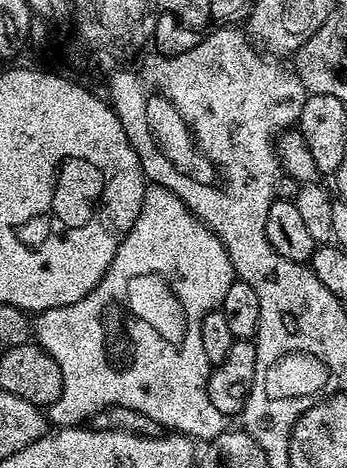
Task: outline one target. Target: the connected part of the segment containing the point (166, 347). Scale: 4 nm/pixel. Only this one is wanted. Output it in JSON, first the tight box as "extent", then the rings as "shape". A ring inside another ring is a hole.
{"extent":[34,186,236,441],"shape":[[[148,186],[147,191],[143,194],[141,213],[137,217],[137,221],[133,221],[133,229],[129,229],[125,241],[121,241],[121,245],[117,249],[117,257],[113,257],[105,277],[101,277],[99,284],[88,295],[81,297],[81,301],[77,301],[73,305],[40,311],[34,316],[34,338],[37,340],[38,346],[42,347],[49,357],[53,357],[53,361],[57,361],[63,378],[61,397],[46,408],[46,418],[59,429],[79,427],[92,419],[99,410],[105,410],[109,406],[124,406],[126,409],[133,409],[137,413],[151,417],[153,421],[159,423],[160,428],[170,429],[172,432],[188,436],[192,440],[210,441],[216,439],[220,433],[228,430],[229,419],[228,416],[221,413],[221,409],[213,409],[213,401],[209,401],[207,378],[212,373],[213,365],[205,357],[205,349],[201,345],[201,321],[210,311],[222,308],[225,293],[229,293],[229,285],[236,282],[236,279],[235,270],[229,261],[229,253],[219,238],[171,191],[166,191],[164,187]]]}

